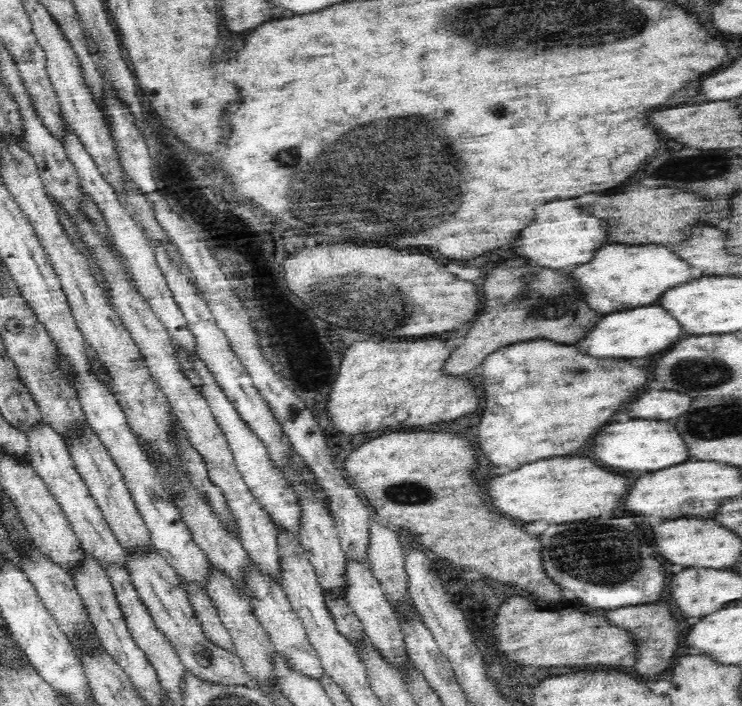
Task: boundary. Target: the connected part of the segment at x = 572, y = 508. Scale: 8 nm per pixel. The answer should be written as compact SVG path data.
M558 456L534 464L520 466L518 470L496 476L484 486L486 502L492 511L512 519L518 524L546 522L546 524L564 524L576 520L598 518L604 512L610 512L618 506L620 498L628 490L628 480L624 476L606 472L592 464L588 458L568 458Z

